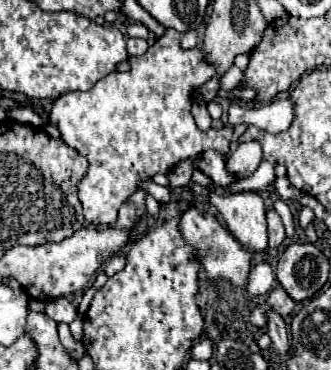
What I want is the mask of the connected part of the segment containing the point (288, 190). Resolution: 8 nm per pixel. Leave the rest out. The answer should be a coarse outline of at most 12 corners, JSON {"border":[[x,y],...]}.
{"border":[[276,178],[276,194],[282,200],[294,200],[300,196],[286,178]]}

